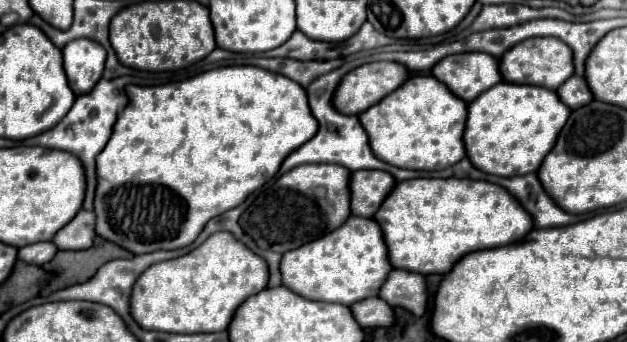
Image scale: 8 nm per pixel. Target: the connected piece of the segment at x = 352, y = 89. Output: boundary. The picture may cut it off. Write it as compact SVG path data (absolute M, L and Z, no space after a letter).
M378 61L356 67L338 85L334 107L346 115L360 115L402 87L408 77L410 71L402 63L394 61Z

